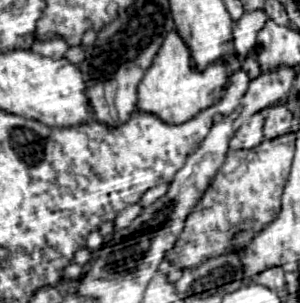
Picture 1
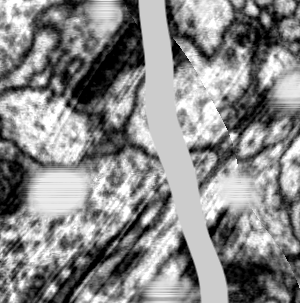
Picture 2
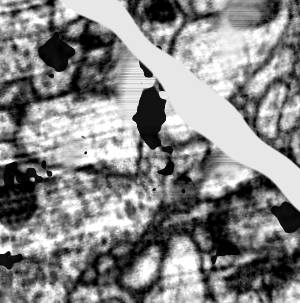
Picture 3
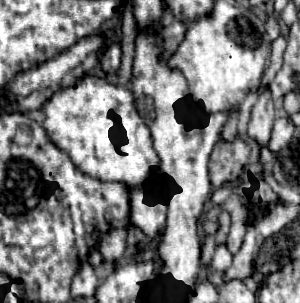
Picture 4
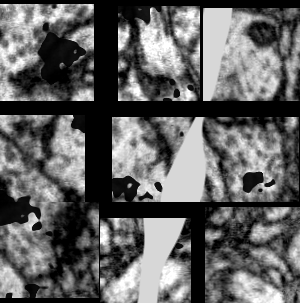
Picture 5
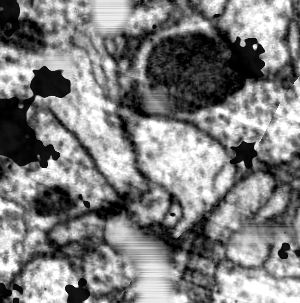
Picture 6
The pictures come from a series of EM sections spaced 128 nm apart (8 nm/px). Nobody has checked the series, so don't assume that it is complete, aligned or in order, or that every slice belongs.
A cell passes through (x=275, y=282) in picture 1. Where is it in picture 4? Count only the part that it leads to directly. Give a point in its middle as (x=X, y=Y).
(x=235, y=294)

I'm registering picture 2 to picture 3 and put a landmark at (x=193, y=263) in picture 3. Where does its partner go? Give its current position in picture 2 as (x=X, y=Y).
(x=180, y=275)

